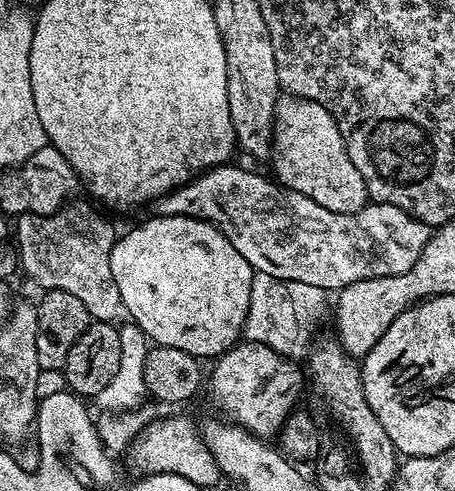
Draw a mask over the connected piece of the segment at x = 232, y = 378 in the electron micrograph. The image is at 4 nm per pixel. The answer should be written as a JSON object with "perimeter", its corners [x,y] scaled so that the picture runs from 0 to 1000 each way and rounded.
{"perimeter":[[[527,697],[516,707],[492,717],[488,725],[470,735],[473,752],[459,758],[459,790],[464,782],[464,807],[473,813],[473,823],[492,839],[505,862],[527,864],[545,880],[571,892],[596,892],[622,870],[633,847],[640,845],[648,823],[659,821],[662,800],[670,790],[670,758],[664,747],[657,749],[635,735],[622,733],[615,719],[604,717],[589,703],[563,701],[549,697]]]}

